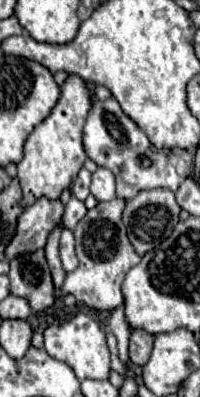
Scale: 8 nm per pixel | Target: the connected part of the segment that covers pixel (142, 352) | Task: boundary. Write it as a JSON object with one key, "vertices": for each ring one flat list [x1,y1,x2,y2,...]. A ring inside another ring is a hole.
{"vertices":[[141,329,131,331,131,339,129,339,129,357,133,365,143,367,149,357,151,357,151,349,153,349,153,337]]}

